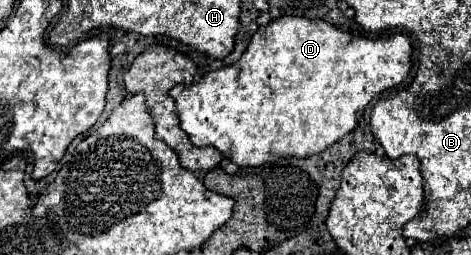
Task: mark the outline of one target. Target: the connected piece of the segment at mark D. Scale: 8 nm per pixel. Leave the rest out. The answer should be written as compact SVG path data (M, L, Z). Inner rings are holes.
M284 16L258 30L236 64L210 72L196 84L174 86L170 96L176 102L182 130L194 146L214 146L240 168L258 168L278 158L308 158L320 154L344 138L356 128L374 98L380 98L382 92L406 80L410 56L410 38L404 34L390 38L354 38L324 20L312 22L300 16Z

